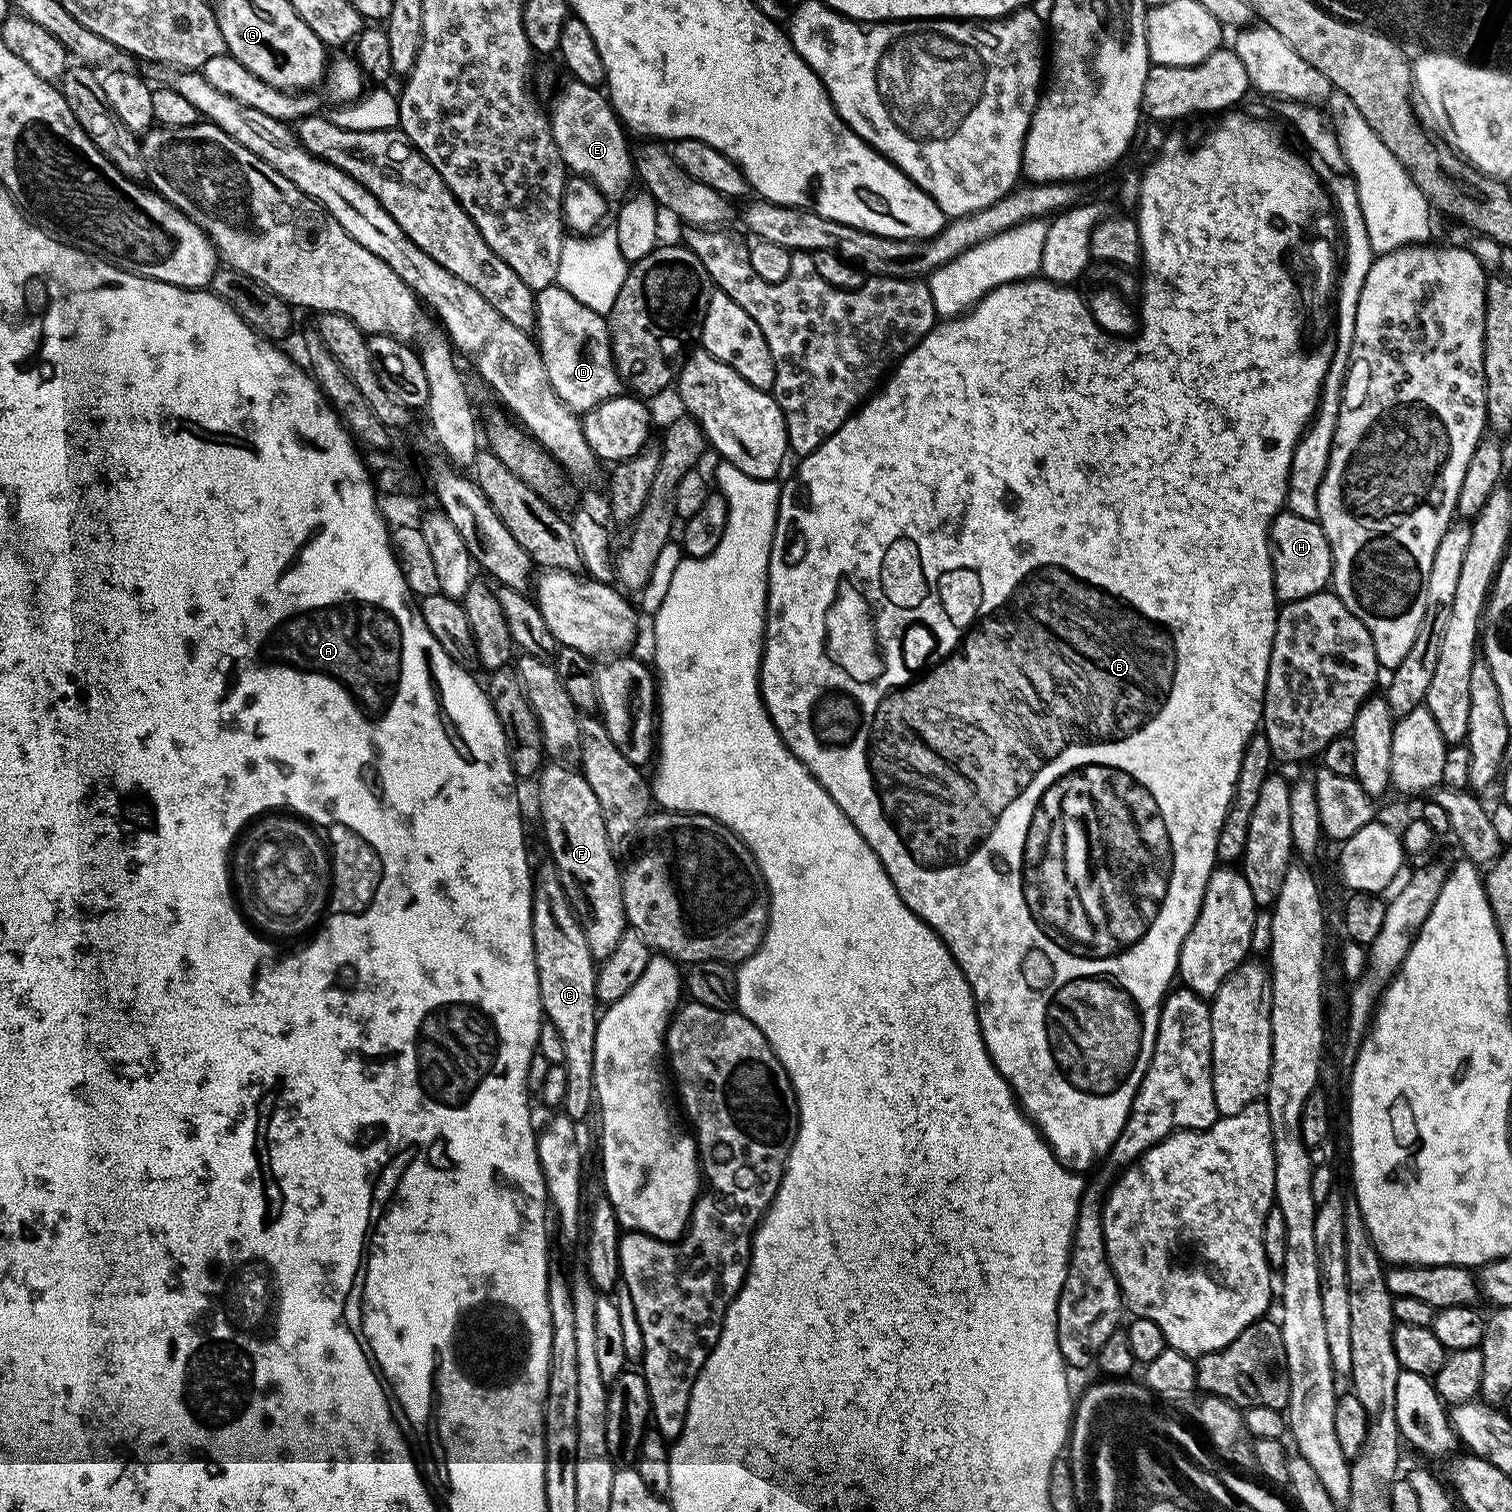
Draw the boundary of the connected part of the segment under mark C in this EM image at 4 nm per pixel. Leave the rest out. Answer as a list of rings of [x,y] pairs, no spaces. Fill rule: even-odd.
[[[545,862],[534,872],[532,893],[532,937],[534,958],[538,970],[540,1007],[545,1019],[556,1027],[564,1044],[566,1092],[563,1113],[577,1124],[581,1123],[594,1104],[593,1062],[597,1038],[598,1001],[596,998],[597,961],[592,959],[586,934],[576,911],[562,890],[556,865]]]

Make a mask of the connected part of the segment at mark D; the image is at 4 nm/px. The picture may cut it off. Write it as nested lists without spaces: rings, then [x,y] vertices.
[[[557,283],[536,292],[534,339],[554,394],[572,412],[583,414],[621,395],[622,381],[612,359],[612,335],[608,332],[607,319],[590,310],[590,306],[582,306],[574,294]]]

